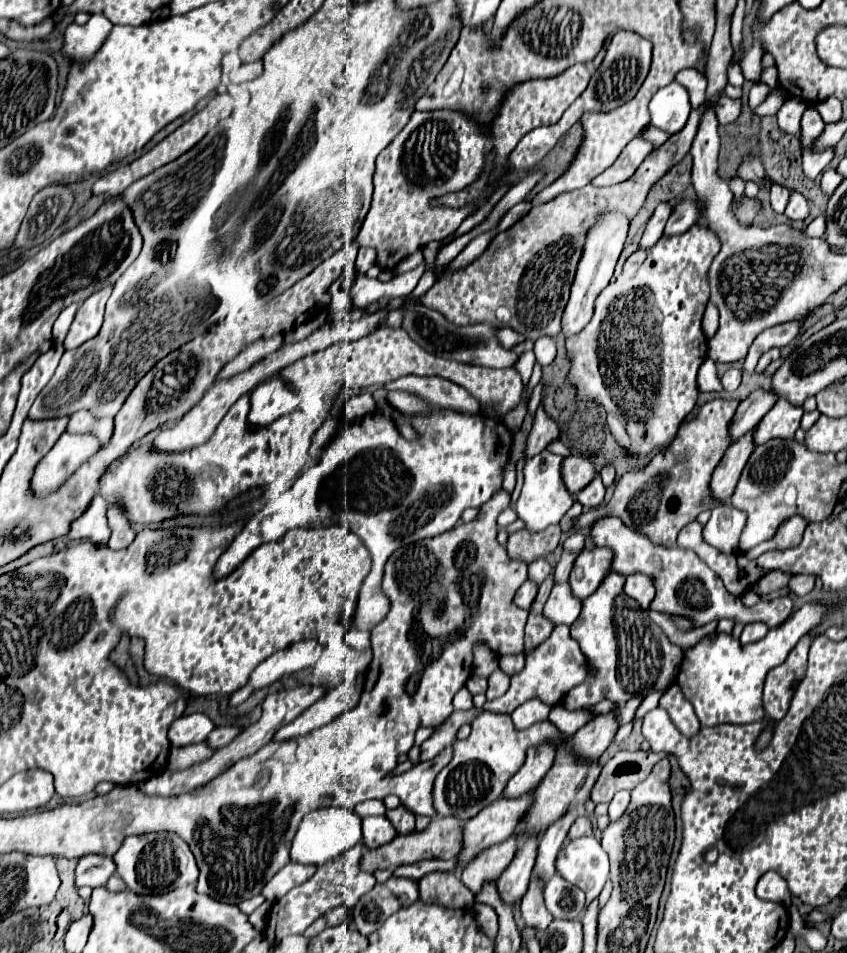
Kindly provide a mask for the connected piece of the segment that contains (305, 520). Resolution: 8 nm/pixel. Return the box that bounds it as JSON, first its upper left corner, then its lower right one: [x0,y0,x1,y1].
[212,391,512,631]

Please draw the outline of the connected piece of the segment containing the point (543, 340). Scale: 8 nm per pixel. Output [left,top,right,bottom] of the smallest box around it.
[534,337,556,365]

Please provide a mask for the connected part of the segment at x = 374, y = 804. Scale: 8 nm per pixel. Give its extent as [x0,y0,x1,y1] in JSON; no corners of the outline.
[354,800,386,818]

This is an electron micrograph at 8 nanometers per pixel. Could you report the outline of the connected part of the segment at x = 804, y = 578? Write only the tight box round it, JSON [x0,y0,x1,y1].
[788,575,816,597]

